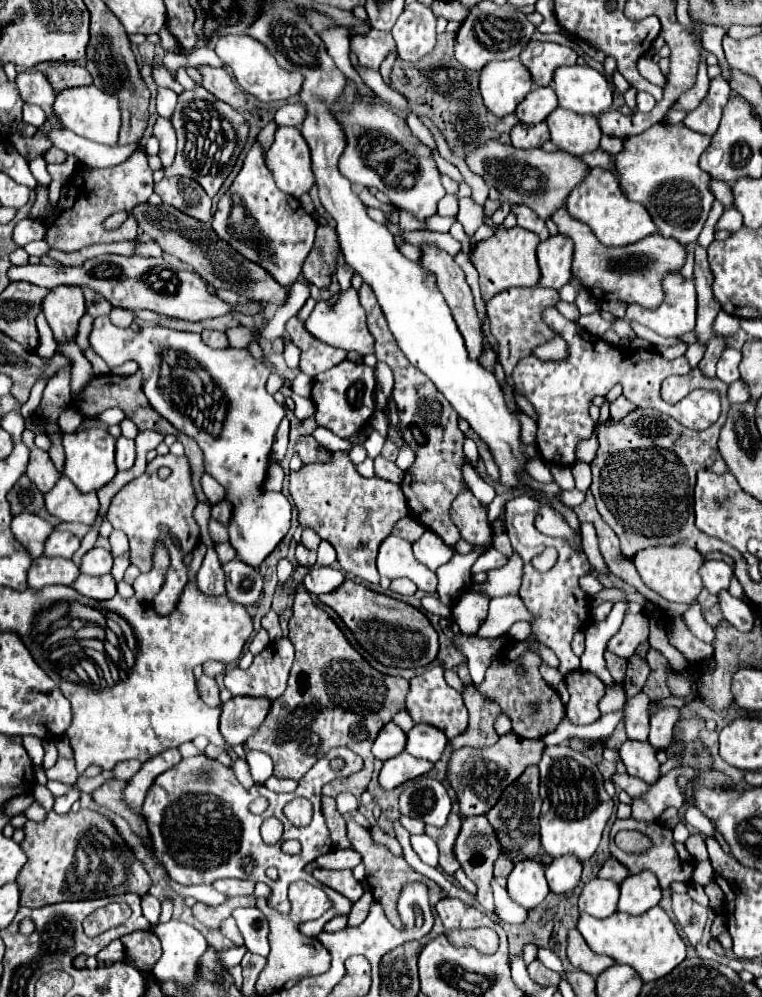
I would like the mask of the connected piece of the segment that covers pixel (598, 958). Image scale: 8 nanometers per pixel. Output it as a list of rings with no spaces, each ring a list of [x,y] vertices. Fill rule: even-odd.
[[[577,929],[569,931],[569,939],[567,939],[567,957],[571,961],[573,967],[587,971],[589,975],[597,977],[599,973],[603,973],[607,967],[611,967],[615,961],[607,955],[597,955],[591,951],[591,947],[585,943],[583,935]]]

